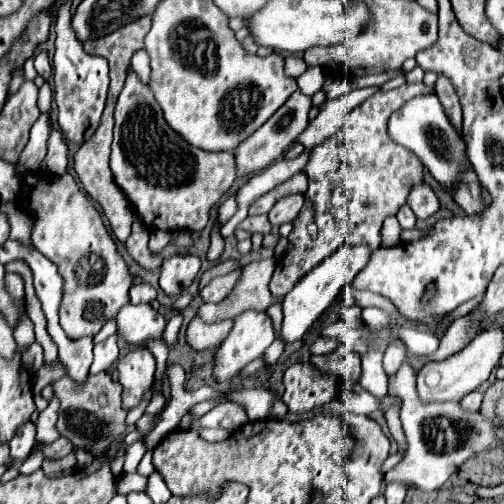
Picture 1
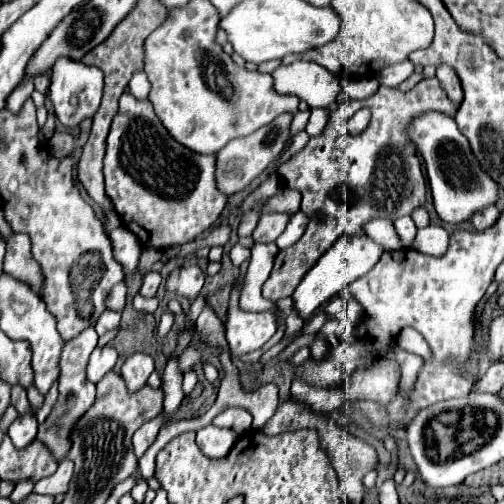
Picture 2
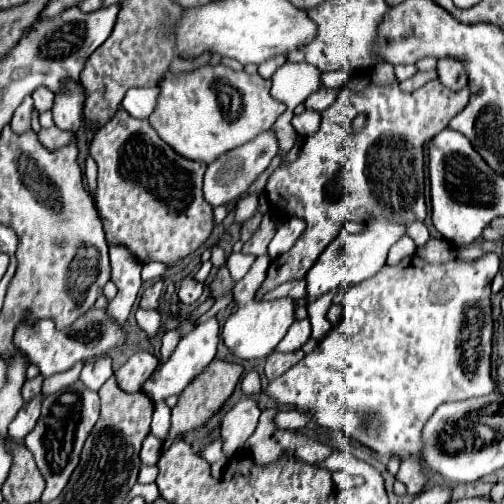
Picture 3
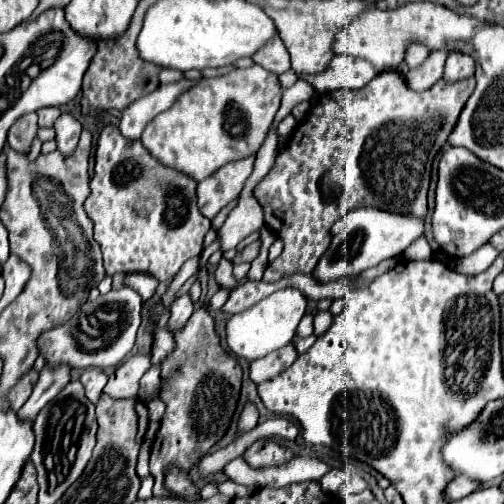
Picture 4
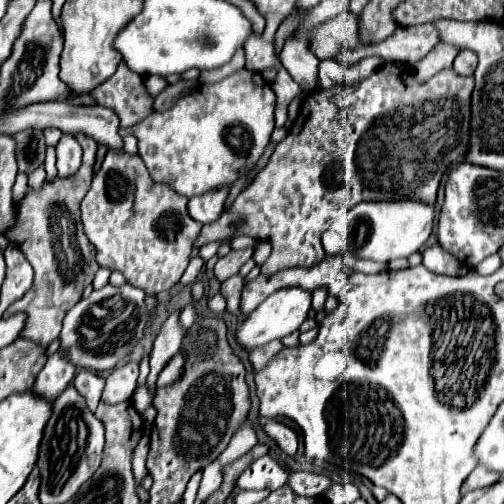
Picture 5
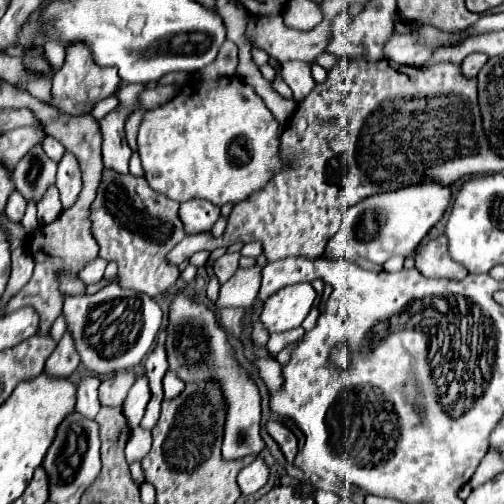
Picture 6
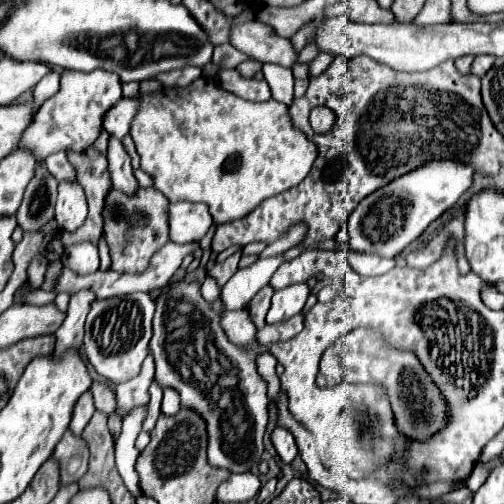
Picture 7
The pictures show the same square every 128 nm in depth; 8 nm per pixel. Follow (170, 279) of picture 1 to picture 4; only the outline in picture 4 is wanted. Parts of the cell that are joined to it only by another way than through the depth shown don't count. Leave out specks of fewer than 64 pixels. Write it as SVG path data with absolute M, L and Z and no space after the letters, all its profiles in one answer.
M188 294L180 296L180 298L172 304L172 308L170 308L170 320L168 320L168 324L166 324L166 330L168 330L170 334L178 332L178 330L188 322L188 318L190 318L192 312L194 312L194 306L192 306L192 302L190 302L190 296L188 296Z

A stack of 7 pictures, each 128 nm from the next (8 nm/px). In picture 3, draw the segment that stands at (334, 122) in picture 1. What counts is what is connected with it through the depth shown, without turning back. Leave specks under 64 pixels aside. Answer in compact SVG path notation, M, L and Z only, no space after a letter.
M304 110L292 118L292 126L298 134L314 134L320 126L320 114L314 110Z

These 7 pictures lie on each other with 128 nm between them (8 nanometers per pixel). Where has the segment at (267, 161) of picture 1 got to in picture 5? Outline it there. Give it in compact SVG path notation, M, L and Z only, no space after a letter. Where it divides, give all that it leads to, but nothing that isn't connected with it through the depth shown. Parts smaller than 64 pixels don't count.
M224 188L220 192L206 192L204 196L194 196L188 202L188 214L200 224L210 224L220 218L226 196L228 192L224 192Z

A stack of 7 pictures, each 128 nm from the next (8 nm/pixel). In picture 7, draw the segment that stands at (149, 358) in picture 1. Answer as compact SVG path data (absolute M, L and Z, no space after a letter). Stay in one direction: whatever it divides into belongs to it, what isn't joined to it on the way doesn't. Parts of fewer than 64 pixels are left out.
M94 382L92 388L90 388L92 396L94 396L94 406L96 410L100 412L106 412L106 414L112 414L114 408L116 408L116 394L110 390L108 384L104 382Z

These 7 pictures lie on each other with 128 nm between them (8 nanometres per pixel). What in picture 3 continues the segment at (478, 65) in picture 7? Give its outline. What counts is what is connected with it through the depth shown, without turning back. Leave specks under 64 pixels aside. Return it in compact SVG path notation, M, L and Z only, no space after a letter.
M442 58L442 60L438 60L438 80L444 86L448 86L450 90L460 90L468 84L468 74L460 60Z

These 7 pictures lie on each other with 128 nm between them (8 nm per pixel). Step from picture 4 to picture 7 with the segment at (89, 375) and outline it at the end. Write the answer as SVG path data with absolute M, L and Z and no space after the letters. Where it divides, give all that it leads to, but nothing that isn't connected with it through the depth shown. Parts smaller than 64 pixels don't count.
M84 392L84 394L80 396L80 400L76 402L74 416L72 416L72 422L70 422L70 432L72 432L74 436L76 436L76 432L82 434L84 426L88 424L88 420L92 418L94 412L96 412L96 408L94 408L94 404L92 404L92 394L90 394L90 392Z

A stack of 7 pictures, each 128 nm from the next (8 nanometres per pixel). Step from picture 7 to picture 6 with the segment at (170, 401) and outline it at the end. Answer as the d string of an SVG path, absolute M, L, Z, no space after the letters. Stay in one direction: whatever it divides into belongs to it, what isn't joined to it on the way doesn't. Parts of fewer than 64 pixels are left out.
M170 372L164 376L162 384L164 384L164 400L174 400L184 390L184 382L176 380L176 376L172 376Z

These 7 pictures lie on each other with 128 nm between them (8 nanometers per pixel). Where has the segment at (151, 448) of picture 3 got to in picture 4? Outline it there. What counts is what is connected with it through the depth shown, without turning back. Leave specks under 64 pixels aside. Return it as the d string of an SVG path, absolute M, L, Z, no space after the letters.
M146 440L140 448L140 456L138 456L138 464L136 464L136 474L140 478L146 478L150 472L148 472L148 448L152 446L152 440Z

